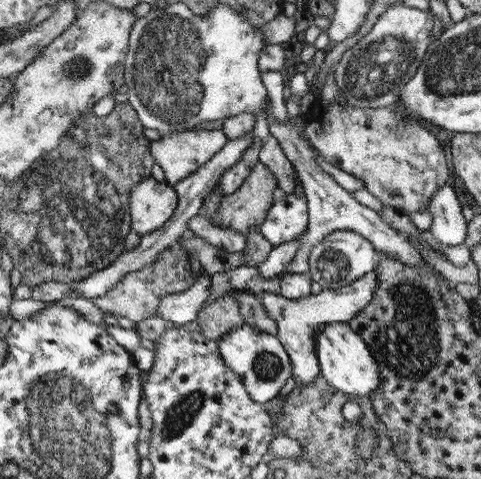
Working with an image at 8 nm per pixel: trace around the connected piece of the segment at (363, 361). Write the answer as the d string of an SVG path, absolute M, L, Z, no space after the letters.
M346 322L326 324L317 335L319 375L326 379L334 390L352 397L371 398L381 386L381 370L373 357L371 348Z

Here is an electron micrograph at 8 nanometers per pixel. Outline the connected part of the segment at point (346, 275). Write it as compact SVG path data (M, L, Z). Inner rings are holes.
M336 230L324 236L309 254L309 274L323 289L351 287L356 280L375 270L378 266L378 252L368 238L352 230Z

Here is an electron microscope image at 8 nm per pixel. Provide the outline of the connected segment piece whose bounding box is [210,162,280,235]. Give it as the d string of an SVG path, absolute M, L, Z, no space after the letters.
M260 162L254 163L254 167L250 169L250 175L246 175L240 188L224 196L224 199L220 201L218 211L216 211L218 214L216 221L210 223L216 228L228 228L244 235L259 230L260 225L266 220L270 207L275 202L275 193L280 194L278 179L271 173L268 166Z

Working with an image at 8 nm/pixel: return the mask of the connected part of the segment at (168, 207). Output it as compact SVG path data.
M152 176L132 187L132 230L144 236L170 222L179 206L179 196L173 185Z

